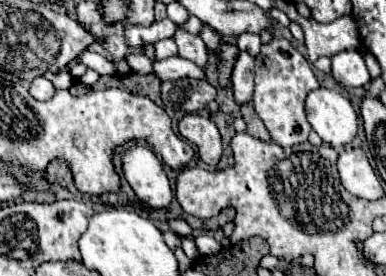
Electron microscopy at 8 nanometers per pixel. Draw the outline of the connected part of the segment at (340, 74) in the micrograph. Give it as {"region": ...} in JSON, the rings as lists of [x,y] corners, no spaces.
{"region":[[[354,49],[332,57],[332,77],[342,87],[366,87],[370,83],[370,73],[366,69],[364,57]]]}

